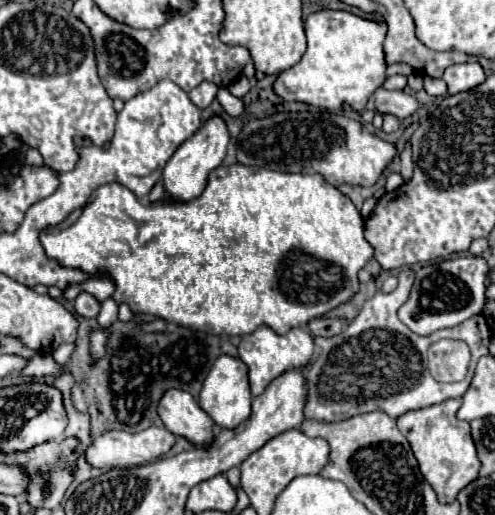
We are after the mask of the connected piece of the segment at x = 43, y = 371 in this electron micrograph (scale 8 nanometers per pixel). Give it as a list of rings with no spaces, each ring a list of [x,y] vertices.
[[[39,352],[37,356],[31,358],[31,362],[27,364],[27,368],[23,368],[23,374],[27,376],[47,376],[47,374],[59,374],[63,370],[63,366],[55,364],[51,354],[43,356],[43,352]]]

